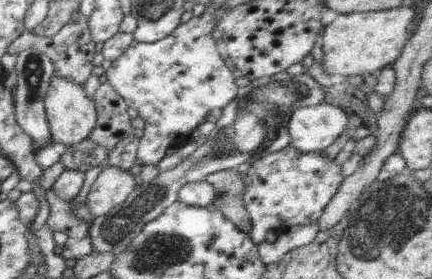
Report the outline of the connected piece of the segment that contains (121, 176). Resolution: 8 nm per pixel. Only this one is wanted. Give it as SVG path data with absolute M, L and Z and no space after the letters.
M107 166L99 171L86 200L92 216L104 216L114 206L122 206L129 194L136 192L136 184L137 177L121 168Z

